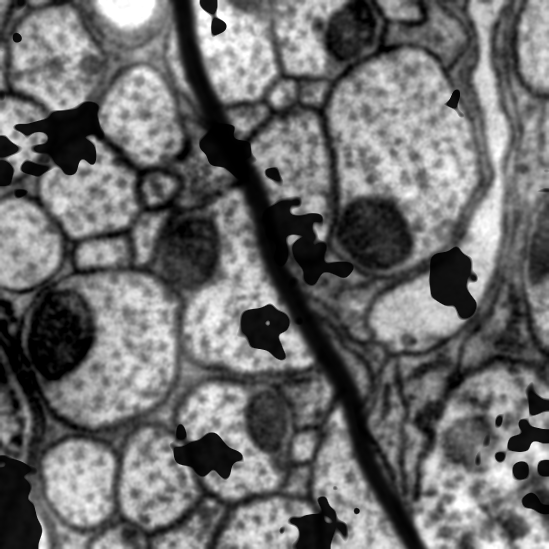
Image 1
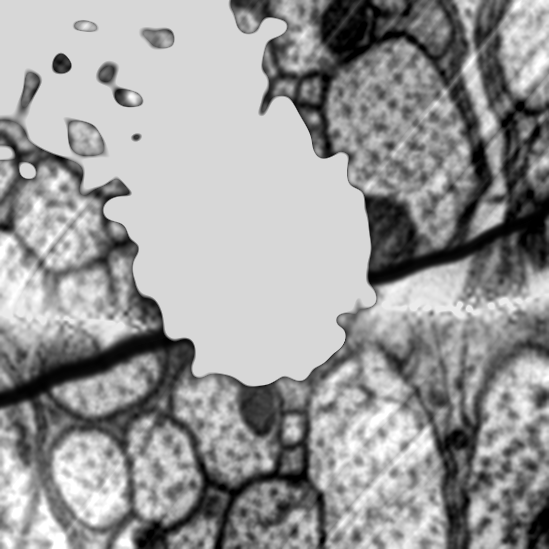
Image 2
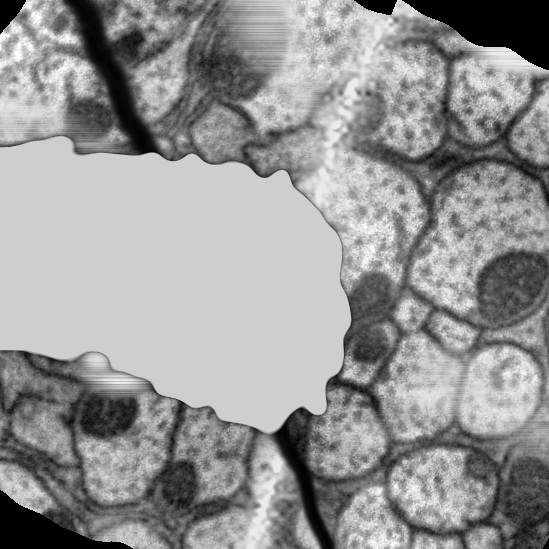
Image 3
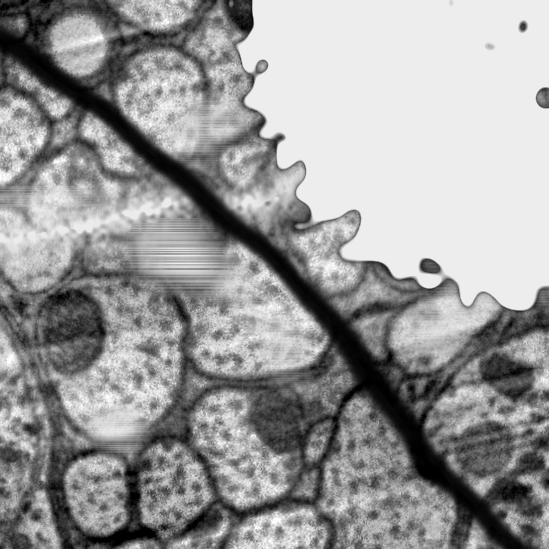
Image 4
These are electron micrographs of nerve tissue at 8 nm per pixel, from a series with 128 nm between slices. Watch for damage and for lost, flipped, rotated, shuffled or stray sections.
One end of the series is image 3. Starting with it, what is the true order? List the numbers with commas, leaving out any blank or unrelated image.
3, 4, 1, 2

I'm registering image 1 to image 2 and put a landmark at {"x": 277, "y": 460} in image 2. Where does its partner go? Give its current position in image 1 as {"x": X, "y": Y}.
{"x": 281, "y": 471}

